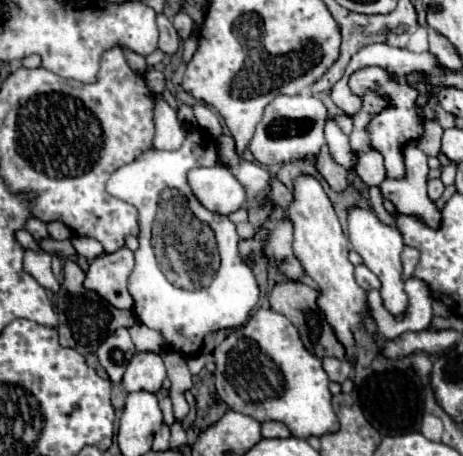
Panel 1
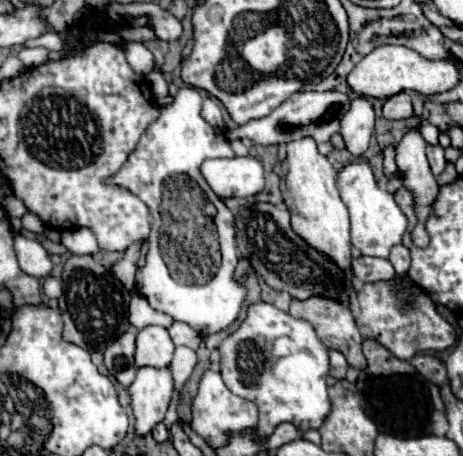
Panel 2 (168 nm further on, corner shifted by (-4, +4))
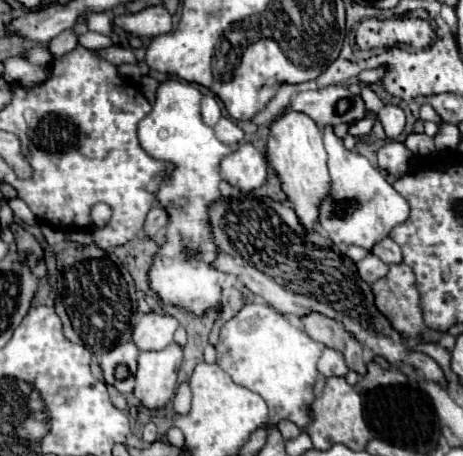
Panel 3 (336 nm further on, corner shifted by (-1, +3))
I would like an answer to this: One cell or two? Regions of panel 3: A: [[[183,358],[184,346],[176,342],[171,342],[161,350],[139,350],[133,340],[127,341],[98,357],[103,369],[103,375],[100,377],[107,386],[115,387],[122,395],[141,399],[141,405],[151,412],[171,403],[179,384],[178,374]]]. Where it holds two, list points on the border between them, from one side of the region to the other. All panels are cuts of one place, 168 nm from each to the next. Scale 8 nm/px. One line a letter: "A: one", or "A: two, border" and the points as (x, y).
A: two, border (139, 350), (135, 373), (132, 396)

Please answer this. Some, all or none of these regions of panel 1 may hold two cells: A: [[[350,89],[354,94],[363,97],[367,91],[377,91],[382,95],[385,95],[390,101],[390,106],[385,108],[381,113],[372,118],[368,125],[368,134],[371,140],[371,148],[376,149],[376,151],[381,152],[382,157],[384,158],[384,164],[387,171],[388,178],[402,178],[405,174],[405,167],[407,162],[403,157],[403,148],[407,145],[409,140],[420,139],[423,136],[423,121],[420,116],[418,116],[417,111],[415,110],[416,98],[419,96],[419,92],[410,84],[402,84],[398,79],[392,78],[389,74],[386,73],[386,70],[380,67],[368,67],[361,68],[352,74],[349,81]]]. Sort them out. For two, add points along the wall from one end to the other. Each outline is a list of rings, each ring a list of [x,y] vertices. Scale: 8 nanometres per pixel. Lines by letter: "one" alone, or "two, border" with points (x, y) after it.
A: one

